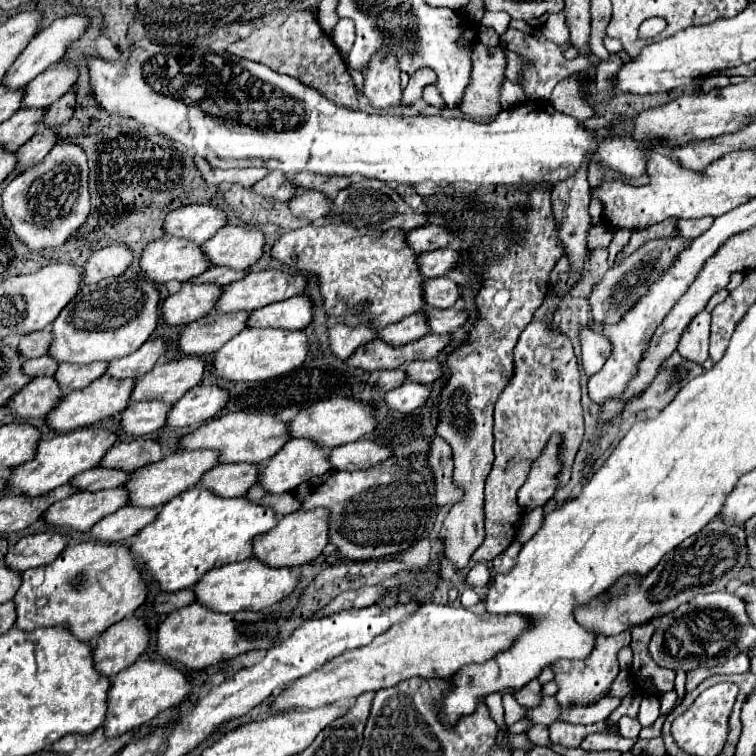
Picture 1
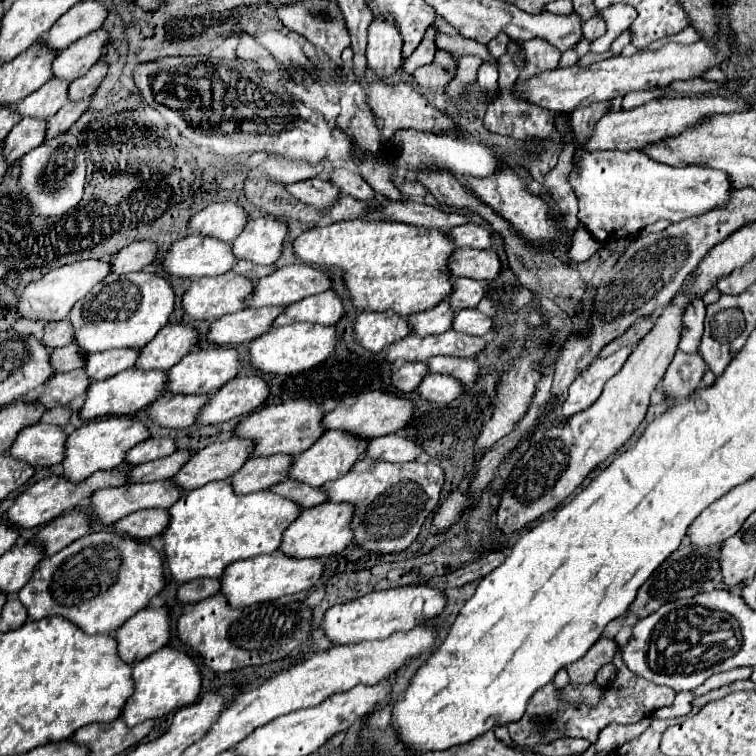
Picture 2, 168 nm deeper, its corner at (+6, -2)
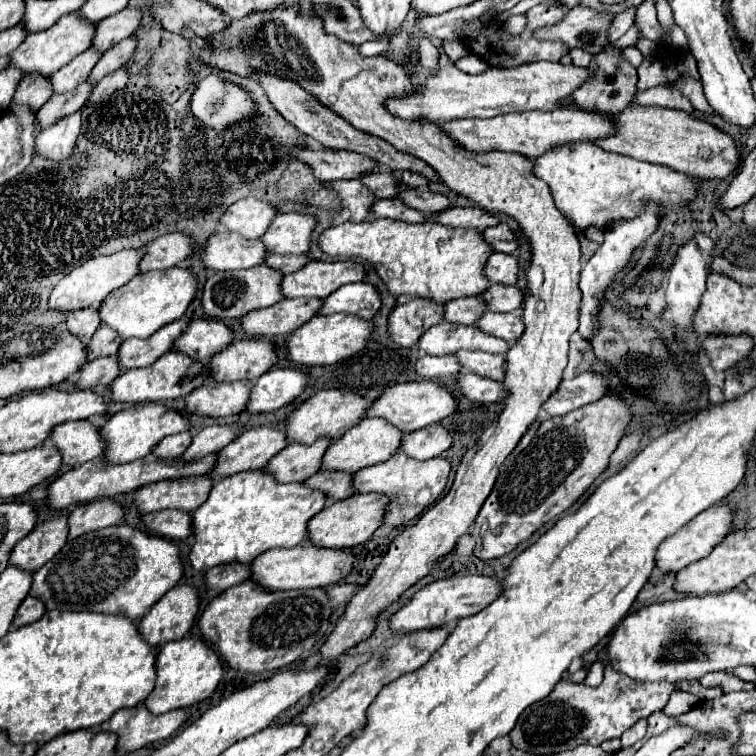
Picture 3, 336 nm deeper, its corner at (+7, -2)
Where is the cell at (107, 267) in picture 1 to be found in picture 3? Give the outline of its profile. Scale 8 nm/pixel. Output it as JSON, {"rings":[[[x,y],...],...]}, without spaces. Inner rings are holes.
{"rings":[[[171,232],[155,238],[143,248],[143,256],[139,262],[139,272],[149,270],[165,270],[175,266],[177,262],[191,256],[191,240],[185,234]]]}

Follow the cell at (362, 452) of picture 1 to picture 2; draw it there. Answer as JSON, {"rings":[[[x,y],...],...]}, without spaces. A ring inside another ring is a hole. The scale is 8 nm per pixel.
{"rings":[[[388,434],[382,438],[372,438],[370,448],[366,450],[366,458],[372,460],[384,460],[384,462],[412,462],[416,460],[424,450],[416,442],[412,442],[406,436]]]}

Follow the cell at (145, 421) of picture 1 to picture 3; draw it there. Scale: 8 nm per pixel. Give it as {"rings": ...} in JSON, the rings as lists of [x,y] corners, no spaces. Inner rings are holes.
{"rings":[[[205,382],[185,398],[185,408],[187,414],[203,418],[235,416],[245,410],[247,394],[249,394],[249,384]]]}

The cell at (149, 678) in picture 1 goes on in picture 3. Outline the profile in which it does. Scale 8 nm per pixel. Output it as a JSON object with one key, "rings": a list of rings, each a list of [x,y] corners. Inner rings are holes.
{"rings":[[[187,636],[175,642],[167,642],[163,648],[159,648],[155,672],[157,672],[155,688],[145,698],[143,704],[151,714],[157,716],[177,708],[189,708],[209,698],[223,676],[223,666],[219,656],[207,642],[203,642],[199,636]]]}

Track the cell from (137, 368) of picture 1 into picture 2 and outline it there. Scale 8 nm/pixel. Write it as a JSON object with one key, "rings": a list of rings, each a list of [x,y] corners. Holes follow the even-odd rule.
{"rings":[[[168,324],[156,334],[154,340],[150,340],[142,348],[136,368],[168,370],[174,364],[178,364],[178,360],[182,360],[182,356],[186,356],[198,344],[200,344],[200,334],[196,328],[184,324]]]}

